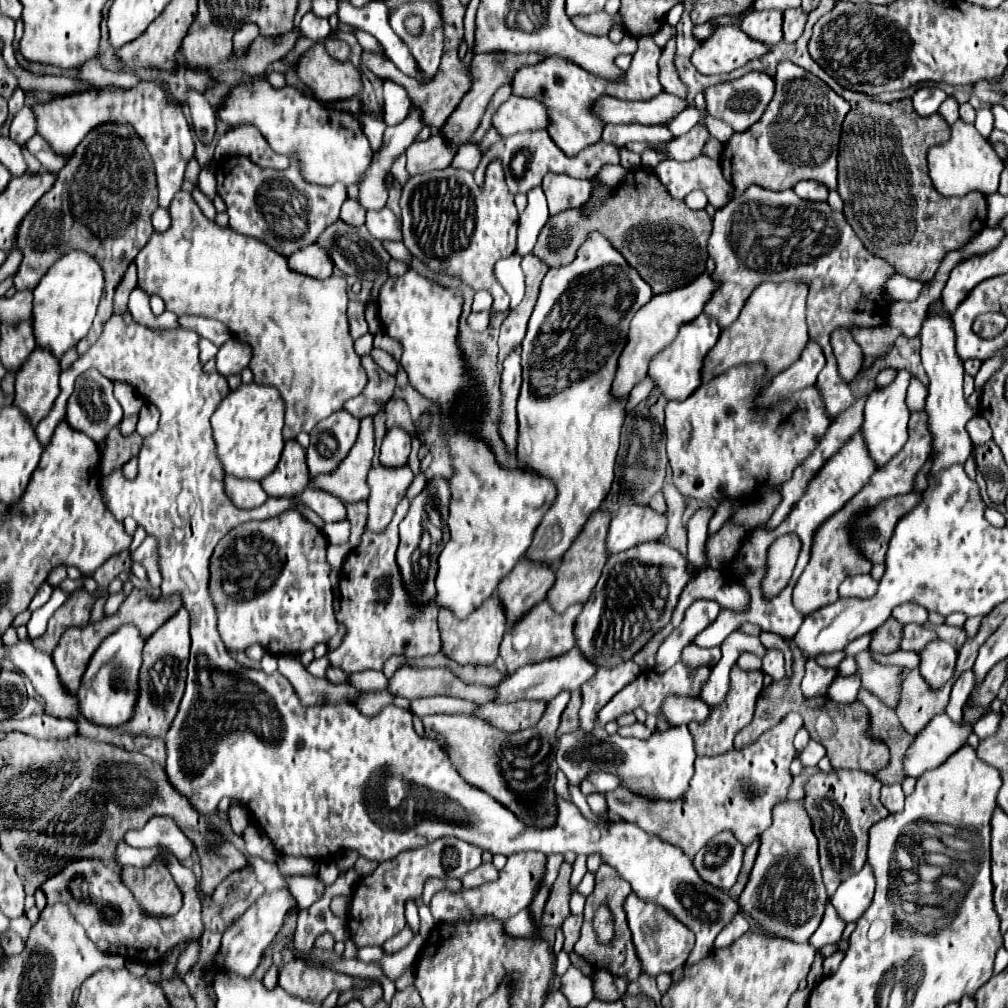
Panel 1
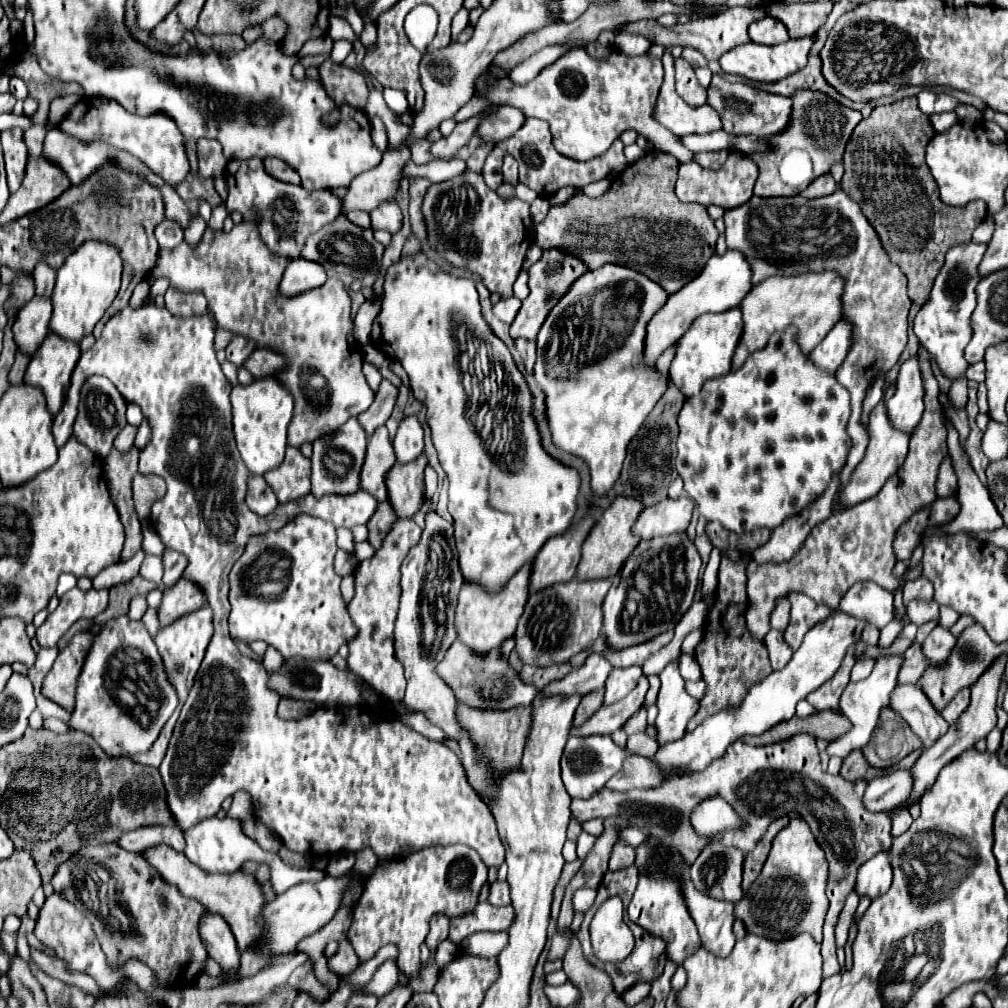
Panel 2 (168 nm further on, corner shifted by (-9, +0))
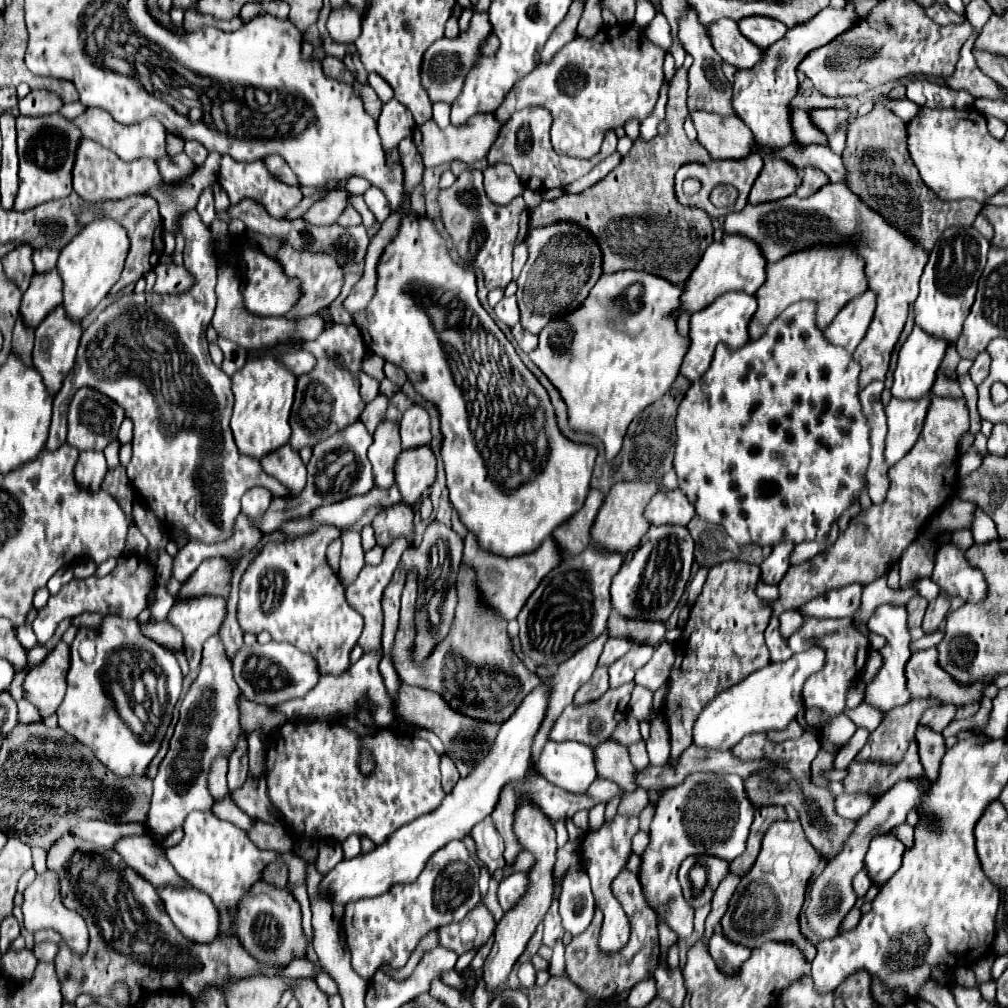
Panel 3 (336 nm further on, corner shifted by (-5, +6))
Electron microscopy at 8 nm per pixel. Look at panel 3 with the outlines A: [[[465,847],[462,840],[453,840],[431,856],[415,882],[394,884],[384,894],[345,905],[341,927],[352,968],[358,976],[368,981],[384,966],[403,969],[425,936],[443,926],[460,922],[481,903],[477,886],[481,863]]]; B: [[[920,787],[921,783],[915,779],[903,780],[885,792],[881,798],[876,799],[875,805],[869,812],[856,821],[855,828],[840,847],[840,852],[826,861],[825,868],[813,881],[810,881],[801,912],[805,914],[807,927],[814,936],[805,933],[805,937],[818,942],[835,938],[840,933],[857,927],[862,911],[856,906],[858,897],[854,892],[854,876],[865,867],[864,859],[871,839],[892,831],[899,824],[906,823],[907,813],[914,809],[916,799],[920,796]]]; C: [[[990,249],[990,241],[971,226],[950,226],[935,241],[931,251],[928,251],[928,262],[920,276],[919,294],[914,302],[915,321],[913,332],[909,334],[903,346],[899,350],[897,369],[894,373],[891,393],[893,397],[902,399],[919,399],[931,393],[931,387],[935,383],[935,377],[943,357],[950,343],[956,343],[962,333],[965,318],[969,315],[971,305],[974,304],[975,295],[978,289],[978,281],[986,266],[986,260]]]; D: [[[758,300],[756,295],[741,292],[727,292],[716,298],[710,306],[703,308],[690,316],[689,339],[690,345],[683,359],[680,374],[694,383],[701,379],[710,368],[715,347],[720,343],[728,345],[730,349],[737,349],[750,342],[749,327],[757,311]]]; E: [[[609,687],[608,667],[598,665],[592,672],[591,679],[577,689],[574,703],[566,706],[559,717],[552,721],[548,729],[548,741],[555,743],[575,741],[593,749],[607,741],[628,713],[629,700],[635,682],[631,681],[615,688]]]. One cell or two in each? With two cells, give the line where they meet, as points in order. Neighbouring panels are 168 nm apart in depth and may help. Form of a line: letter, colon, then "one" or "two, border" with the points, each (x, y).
A: one
B: two, border (855, 906), (842, 920), (839, 927), (840, 932)
C: two, border (915, 325), (918, 325), (932, 335), (943, 337), (949, 343)
D: one
E: two, border (609, 689), (592, 701), (574, 704)

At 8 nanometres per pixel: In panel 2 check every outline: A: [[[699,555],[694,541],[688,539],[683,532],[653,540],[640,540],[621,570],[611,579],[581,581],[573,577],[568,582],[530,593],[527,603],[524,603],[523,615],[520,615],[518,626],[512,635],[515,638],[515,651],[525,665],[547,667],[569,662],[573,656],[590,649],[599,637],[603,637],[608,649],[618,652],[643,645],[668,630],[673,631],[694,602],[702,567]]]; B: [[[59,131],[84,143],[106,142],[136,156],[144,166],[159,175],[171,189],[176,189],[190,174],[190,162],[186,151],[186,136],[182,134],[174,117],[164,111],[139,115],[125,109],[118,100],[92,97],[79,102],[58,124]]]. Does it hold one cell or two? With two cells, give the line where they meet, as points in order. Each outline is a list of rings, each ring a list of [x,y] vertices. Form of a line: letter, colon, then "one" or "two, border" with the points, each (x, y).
A: two, border (610, 579), (610, 585), (601, 605), (601, 636)
B: one

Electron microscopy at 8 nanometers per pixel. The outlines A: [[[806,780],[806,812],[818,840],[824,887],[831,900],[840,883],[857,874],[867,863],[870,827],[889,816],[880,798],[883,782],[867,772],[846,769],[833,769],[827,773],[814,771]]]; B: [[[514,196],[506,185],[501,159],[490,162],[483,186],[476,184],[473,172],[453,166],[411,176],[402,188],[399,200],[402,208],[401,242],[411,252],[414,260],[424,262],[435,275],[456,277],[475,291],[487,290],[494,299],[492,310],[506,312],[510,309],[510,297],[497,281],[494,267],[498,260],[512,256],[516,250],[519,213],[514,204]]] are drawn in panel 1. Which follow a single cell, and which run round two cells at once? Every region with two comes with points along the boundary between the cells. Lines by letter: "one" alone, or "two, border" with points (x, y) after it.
A: one
B: one

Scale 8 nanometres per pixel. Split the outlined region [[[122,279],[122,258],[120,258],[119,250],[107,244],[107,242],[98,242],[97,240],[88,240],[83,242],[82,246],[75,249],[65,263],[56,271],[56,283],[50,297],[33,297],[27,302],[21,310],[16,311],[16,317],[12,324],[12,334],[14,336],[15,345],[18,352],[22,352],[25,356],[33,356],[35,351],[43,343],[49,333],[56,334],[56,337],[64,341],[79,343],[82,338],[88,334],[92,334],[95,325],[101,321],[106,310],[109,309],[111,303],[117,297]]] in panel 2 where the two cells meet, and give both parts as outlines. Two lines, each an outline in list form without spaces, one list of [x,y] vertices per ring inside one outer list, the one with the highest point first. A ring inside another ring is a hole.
[[[88,240],[83,242],[82,246],[75,249],[65,263],[56,271],[56,283],[50,296],[52,305],[52,317],[48,326],[50,333],[56,334],[56,337],[64,341],[79,343],[82,338],[92,334],[95,325],[101,321],[106,310],[117,297],[122,279],[122,258],[119,250],[107,244],[107,242],[98,242],[97,240]]]
[[[33,297],[21,310],[16,311],[16,317],[12,324],[12,334],[18,352],[22,352],[22,354],[29,357],[35,354],[35,351],[39,349],[39,346],[41,346],[50,333],[50,326],[48,326],[48,323],[50,323],[51,317],[52,305],[50,297]]]

